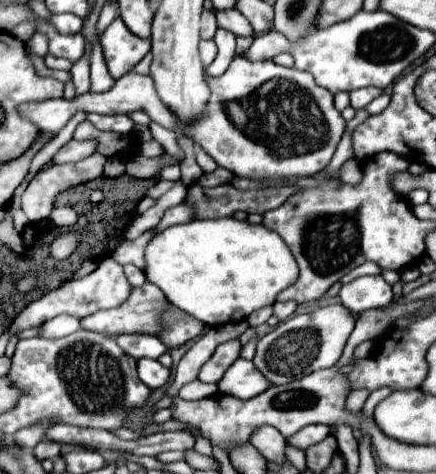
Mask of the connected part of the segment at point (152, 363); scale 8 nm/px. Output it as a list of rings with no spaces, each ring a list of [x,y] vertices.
[[[141,358],[137,360],[137,370],[139,370],[139,378],[149,386],[149,388],[161,388],[167,378],[169,378],[169,368],[161,366],[157,360],[151,358]]]

